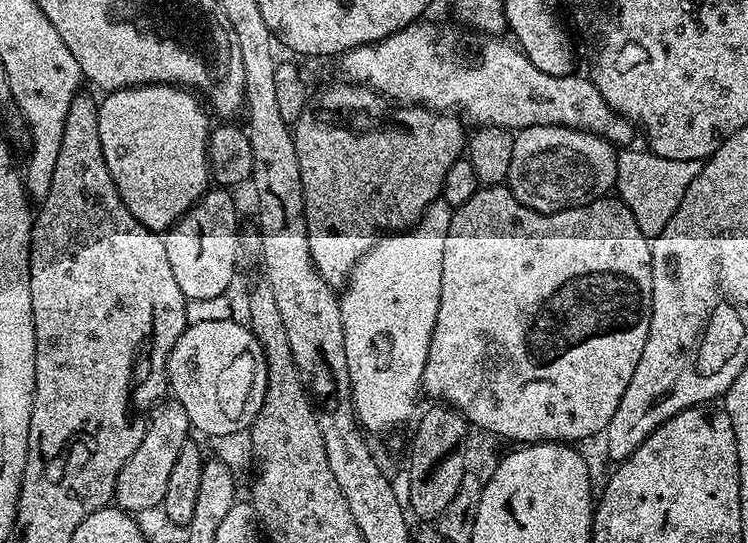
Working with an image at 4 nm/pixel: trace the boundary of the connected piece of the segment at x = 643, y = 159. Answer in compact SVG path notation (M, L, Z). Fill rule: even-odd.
M626 148L617 153L616 192L621 203L635 214L635 221L644 236L654 237L665 228L681 204L690 182L697 177L702 166L698 160L666 159L642 148Z

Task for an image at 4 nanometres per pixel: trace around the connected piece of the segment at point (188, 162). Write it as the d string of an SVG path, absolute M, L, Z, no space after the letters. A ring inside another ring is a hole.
M141 84L138 88L118 88L109 91L105 95L108 97L104 101L101 99L96 109L96 113L98 114L98 138L102 138L102 154L106 158L106 166L110 170L110 174L114 178L114 186L118 190L122 202L126 202L130 214L134 214L134 218L138 218L138 222L142 222L147 228L152 229L153 232L163 233L165 230L171 228L204 195L210 184L210 173L208 171L209 113L207 111L204 113L200 109L199 102L191 95L195 96L191 91L185 90L180 86L170 84Z

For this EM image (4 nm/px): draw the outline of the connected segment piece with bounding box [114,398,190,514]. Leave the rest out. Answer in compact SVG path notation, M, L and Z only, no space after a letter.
M168 398L153 408L156 409L152 412L152 421L144 428L144 437L138 450L130 454L126 466L122 466L116 479L115 503L129 514L148 512L151 508L159 509L163 505L166 486L174 471L174 462L178 459L178 450L182 450L182 446L190 439L188 415L177 400Z

